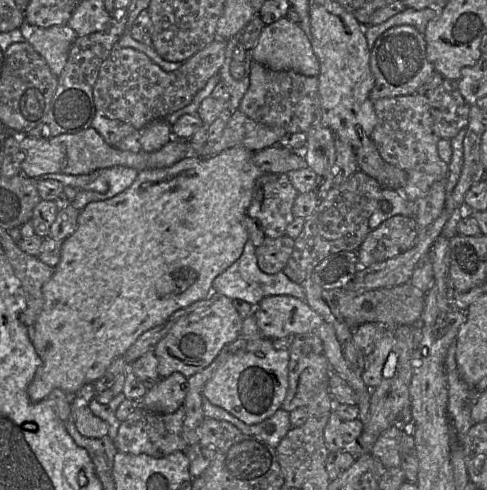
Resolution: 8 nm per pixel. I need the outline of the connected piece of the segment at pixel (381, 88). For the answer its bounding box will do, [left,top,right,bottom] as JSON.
[370,25,435,101]

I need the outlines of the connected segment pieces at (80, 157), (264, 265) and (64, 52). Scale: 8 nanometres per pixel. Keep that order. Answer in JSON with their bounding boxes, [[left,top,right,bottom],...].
[[19,127,194,179],[255,235,295,275],[21,23,77,76]]

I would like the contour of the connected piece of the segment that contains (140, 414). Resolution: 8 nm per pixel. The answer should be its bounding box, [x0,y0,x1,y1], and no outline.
[114,406,188,458]

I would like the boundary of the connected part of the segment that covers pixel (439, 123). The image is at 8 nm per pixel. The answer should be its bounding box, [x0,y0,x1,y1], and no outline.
[425,79,470,139]

